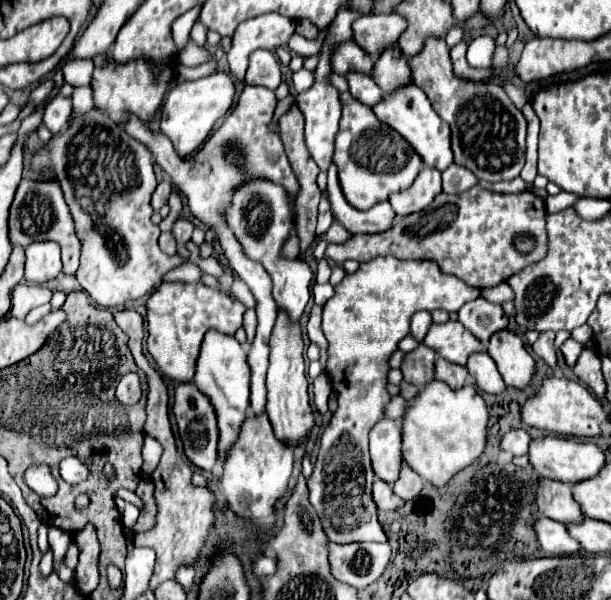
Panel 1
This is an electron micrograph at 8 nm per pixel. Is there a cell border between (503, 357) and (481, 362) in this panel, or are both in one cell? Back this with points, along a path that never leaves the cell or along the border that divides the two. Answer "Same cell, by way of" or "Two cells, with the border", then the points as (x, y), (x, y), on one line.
Two cells, with the border (487, 352), (494, 360), (494, 363), (496, 363), (505, 386)

